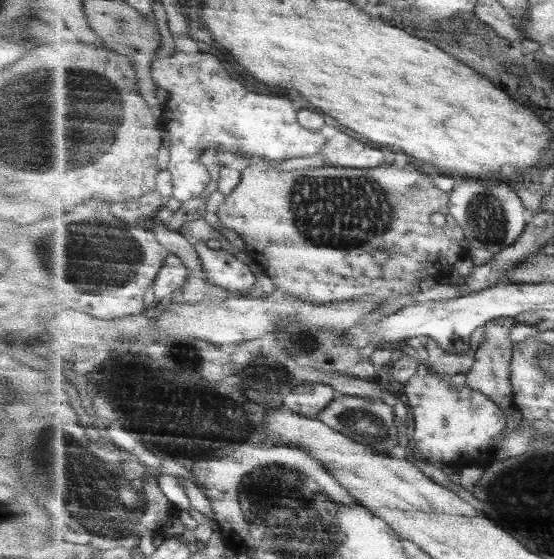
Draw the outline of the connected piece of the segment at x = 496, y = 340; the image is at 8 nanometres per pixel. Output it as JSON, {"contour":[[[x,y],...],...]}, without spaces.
{"contour":[[[499,318],[483,326],[486,329],[485,341],[477,349],[476,362],[466,376],[468,387],[488,396],[502,410],[512,408],[515,401],[515,391],[512,390],[511,383],[511,364],[514,349],[509,336],[516,323],[514,318]]]}

